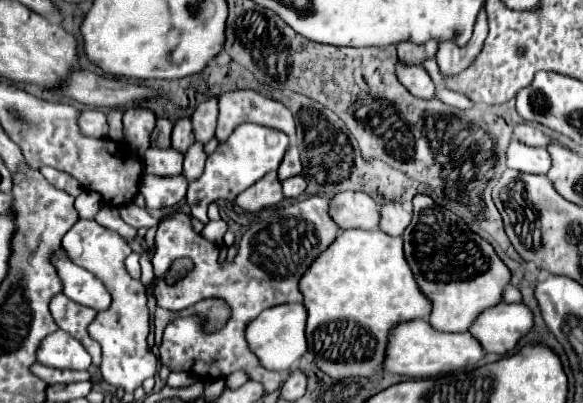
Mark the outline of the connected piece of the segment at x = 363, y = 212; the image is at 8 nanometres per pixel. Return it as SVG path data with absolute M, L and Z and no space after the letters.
M343 191L331 201L331 217L341 229L377 229L379 203L363 191Z

